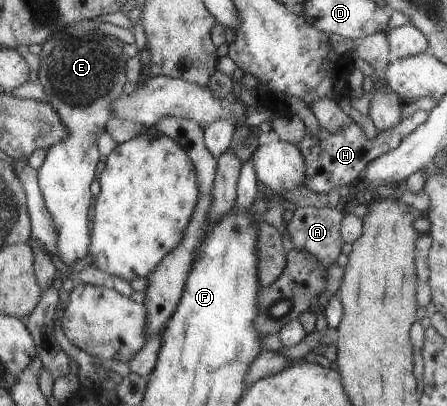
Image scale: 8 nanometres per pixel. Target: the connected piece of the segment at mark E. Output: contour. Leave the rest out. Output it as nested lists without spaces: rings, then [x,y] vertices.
[[[91,19],[80,20],[74,24],[68,24],[62,30],[56,30],[44,44],[39,54],[40,64],[37,81],[44,88],[48,102],[58,112],[62,124],[68,130],[68,136],[56,144],[52,144],[46,150],[44,164],[37,168],[38,180],[44,202],[50,211],[54,228],[56,228],[56,248],[58,258],[66,264],[82,260],[89,252],[90,245],[90,204],[94,202],[94,195],[90,191],[90,184],[96,178],[96,166],[99,162],[98,138],[106,131],[106,124],[112,118],[110,104],[114,98],[122,94],[128,78],[126,76],[126,57],[123,48],[126,44],[111,34],[104,34],[98,27],[100,22]]]

